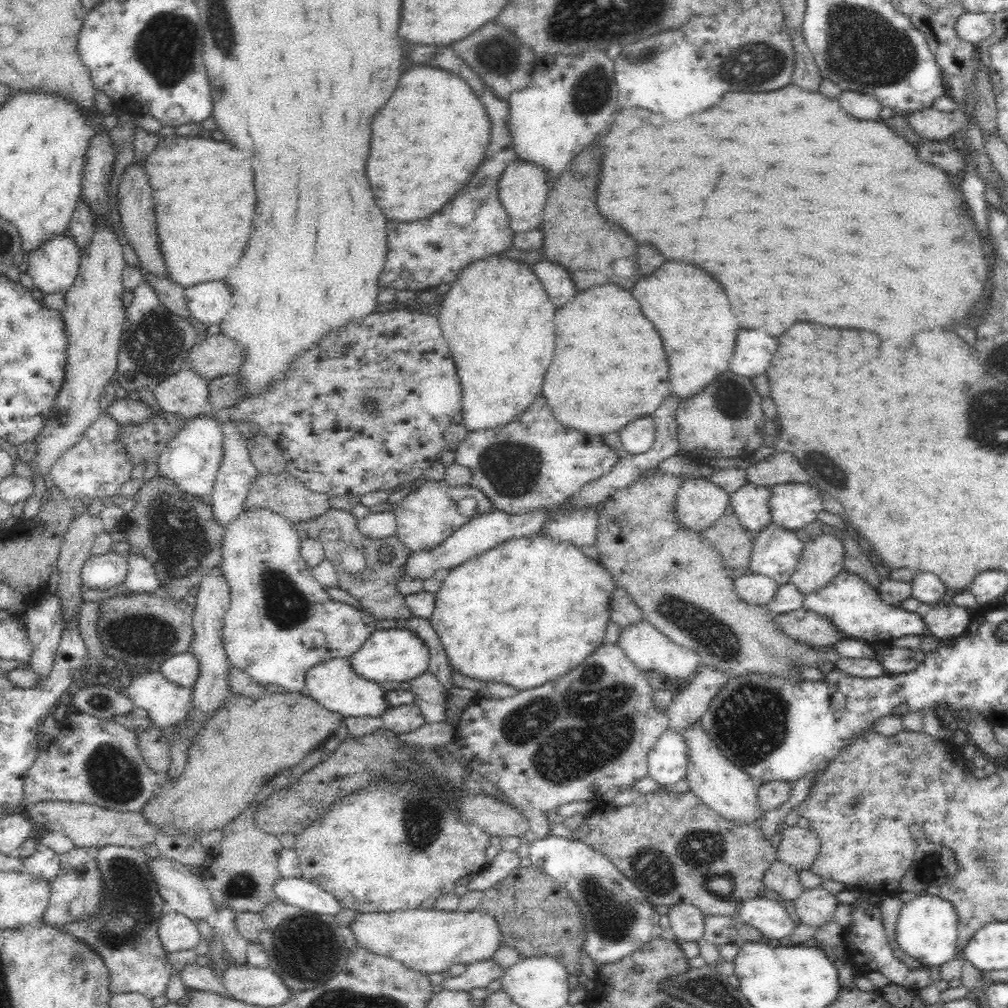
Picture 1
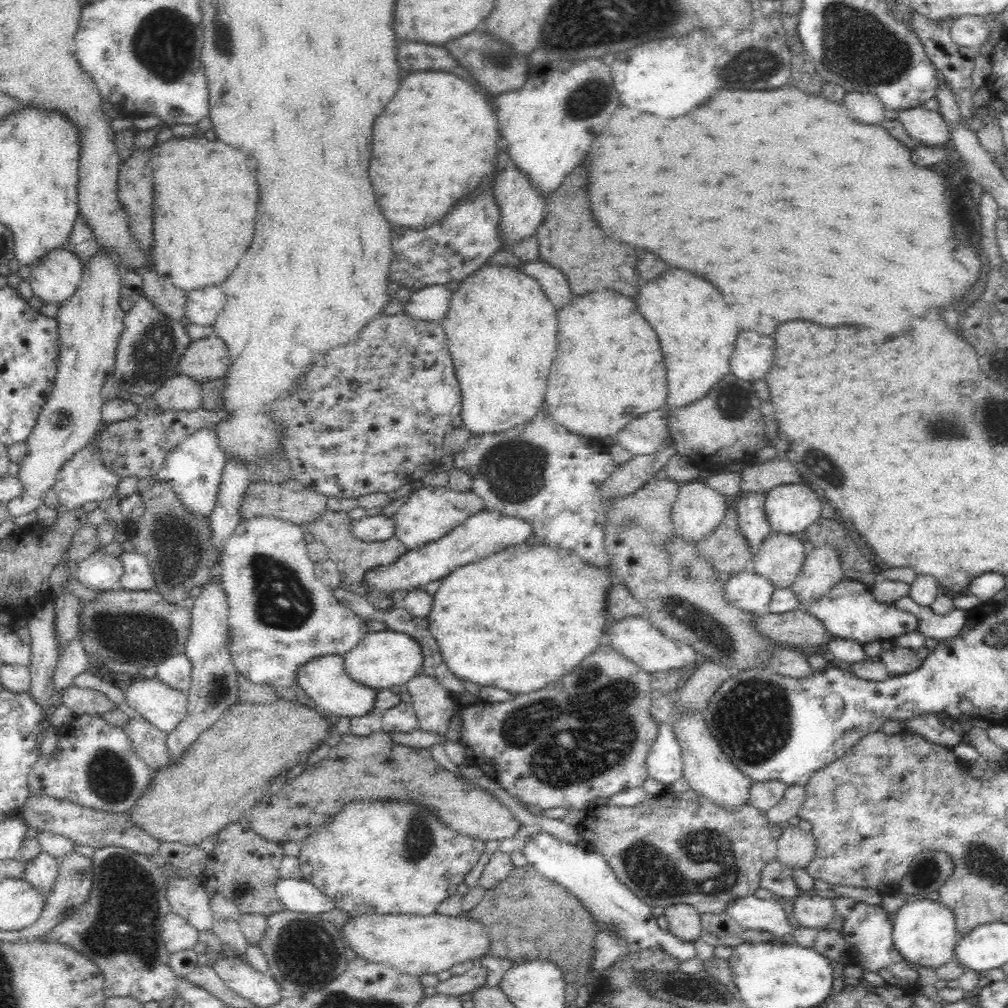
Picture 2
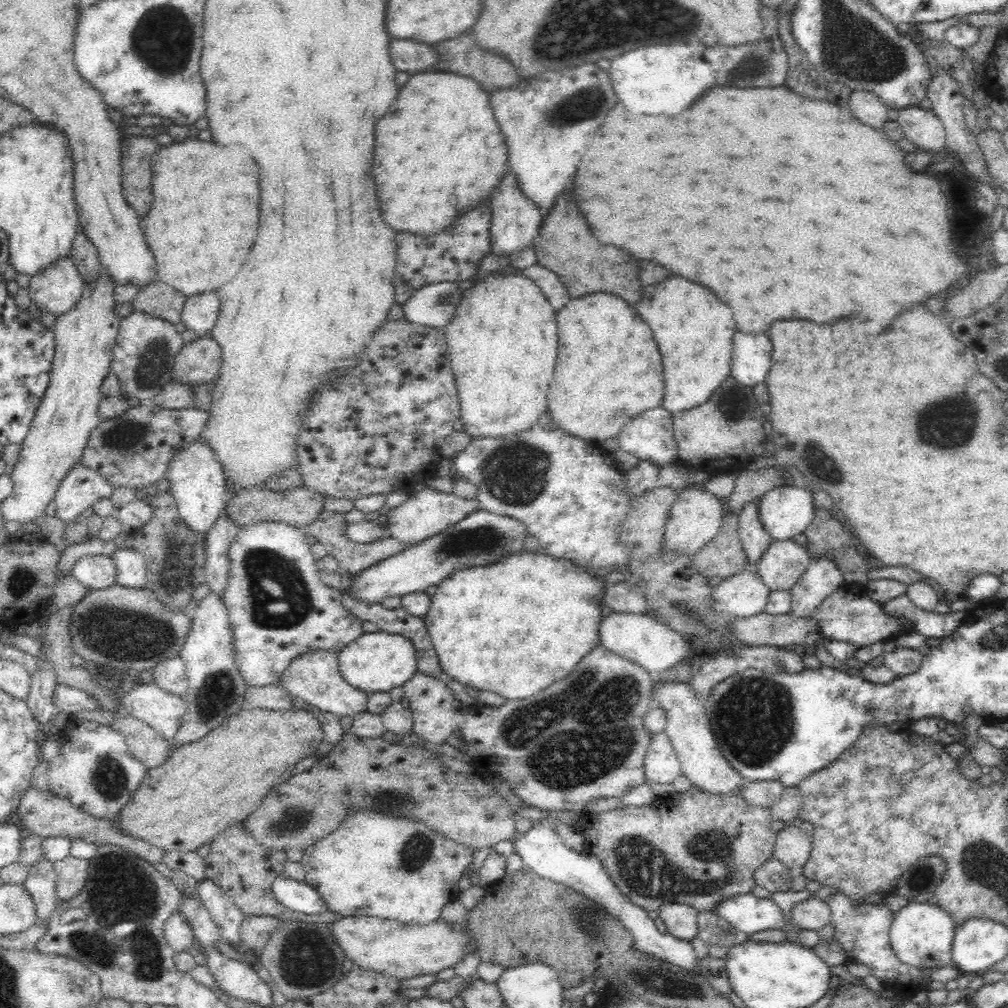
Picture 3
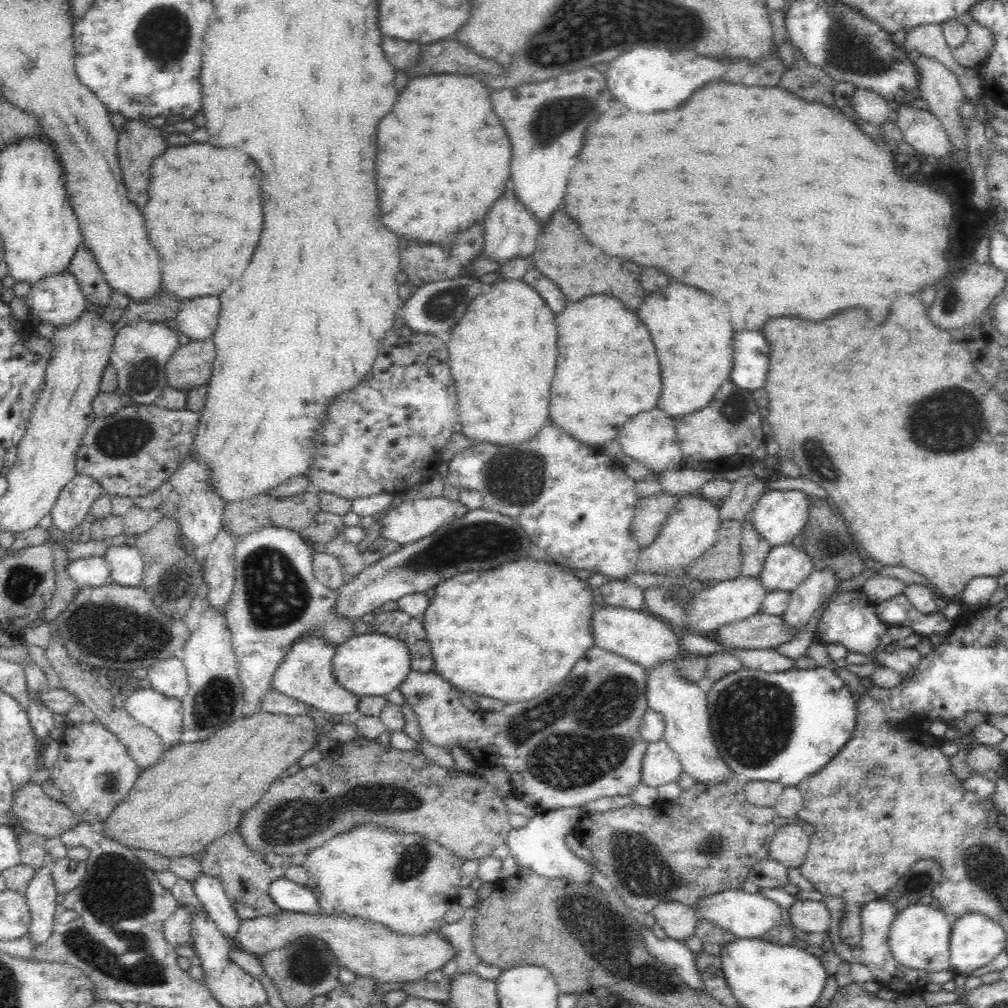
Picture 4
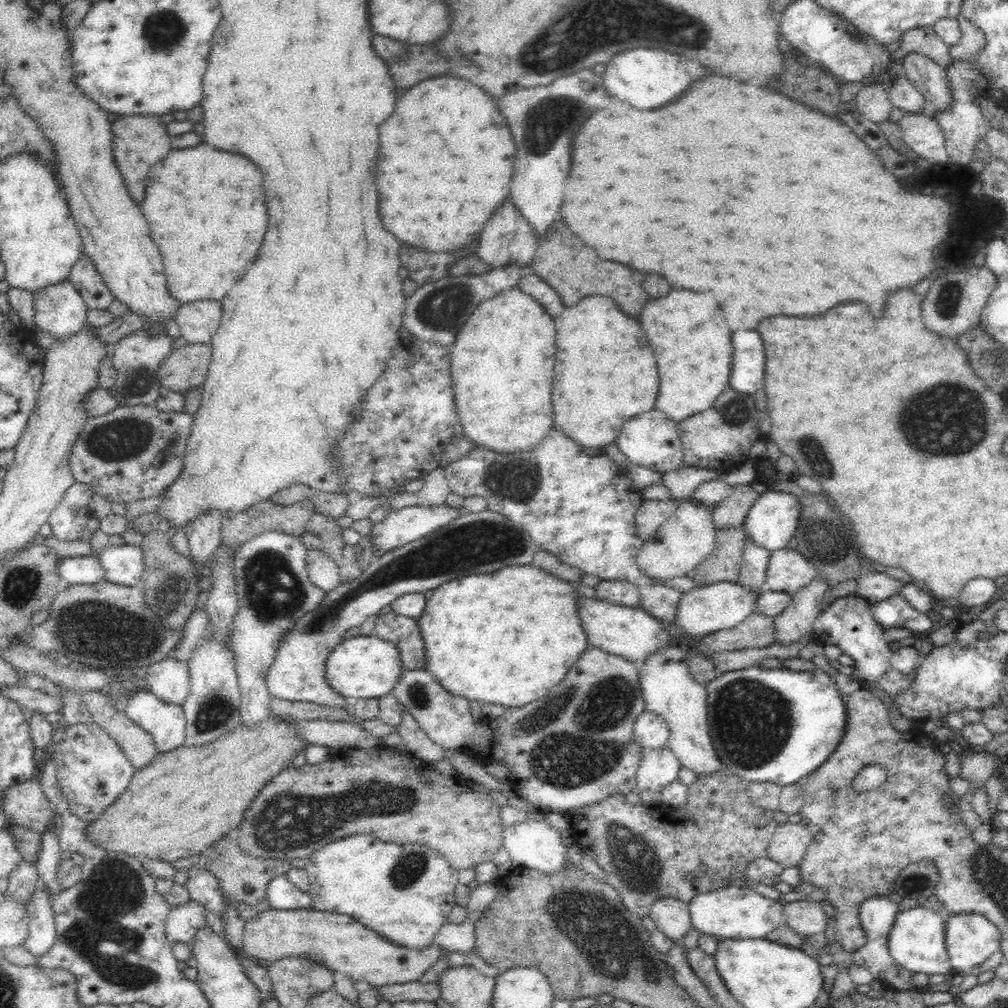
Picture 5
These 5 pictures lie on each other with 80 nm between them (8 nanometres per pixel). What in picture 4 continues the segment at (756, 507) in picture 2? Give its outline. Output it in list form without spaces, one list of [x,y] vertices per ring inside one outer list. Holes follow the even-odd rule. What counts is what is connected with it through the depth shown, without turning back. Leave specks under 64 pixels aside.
[[[747,518],[742,530],[741,536],[741,574],[744,578],[760,579],[762,567],[768,553],[770,552],[770,545],[766,539],[760,537],[750,518]]]

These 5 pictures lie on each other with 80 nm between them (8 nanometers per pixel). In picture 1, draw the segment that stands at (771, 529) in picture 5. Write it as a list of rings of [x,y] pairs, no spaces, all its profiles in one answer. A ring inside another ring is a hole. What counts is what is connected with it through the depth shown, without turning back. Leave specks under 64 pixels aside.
[[[783,483],[771,488],[771,523],[783,530],[804,529],[823,512],[822,492],[812,485]]]

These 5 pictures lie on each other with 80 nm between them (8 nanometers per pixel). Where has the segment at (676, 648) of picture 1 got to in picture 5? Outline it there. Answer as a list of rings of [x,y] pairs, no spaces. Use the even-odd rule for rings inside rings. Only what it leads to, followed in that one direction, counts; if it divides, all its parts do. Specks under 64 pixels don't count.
[[[579,596],[576,611],[578,611],[578,619],[582,623],[588,646],[605,650],[635,663],[641,662],[648,654],[652,654],[654,650],[660,650],[662,646],[670,646],[677,639],[670,637],[663,628],[664,624],[641,606],[629,607],[603,599]]]

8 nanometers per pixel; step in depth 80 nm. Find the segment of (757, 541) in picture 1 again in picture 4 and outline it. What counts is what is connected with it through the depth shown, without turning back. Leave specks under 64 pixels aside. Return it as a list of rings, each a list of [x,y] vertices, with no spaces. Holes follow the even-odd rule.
[[[791,543],[770,549],[761,572],[761,584],[766,591],[792,593],[813,573],[811,558]]]

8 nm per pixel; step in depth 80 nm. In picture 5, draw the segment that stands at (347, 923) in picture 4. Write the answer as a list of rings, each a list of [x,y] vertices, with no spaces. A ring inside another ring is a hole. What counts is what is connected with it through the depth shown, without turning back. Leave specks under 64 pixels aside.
[[[313,907],[290,910],[268,909],[245,921],[244,951],[260,963],[286,958],[307,958],[331,972],[338,972],[357,985],[380,987],[418,981],[440,958],[442,948],[435,943],[426,950],[407,950],[379,938],[354,918]]]

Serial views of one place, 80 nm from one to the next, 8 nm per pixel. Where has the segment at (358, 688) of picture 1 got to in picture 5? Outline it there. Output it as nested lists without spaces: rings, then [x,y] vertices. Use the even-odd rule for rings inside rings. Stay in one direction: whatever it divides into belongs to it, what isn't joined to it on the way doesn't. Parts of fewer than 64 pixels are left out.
[[[486,509],[486,512],[480,512],[480,514],[462,512],[461,516],[458,516],[447,526],[442,526],[442,529],[384,553],[382,556],[373,556],[365,572],[361,572],[355,579],[330,590],[314,610],[294,618],[294,624],[290,626],[290,630],[286,630],[284,638],[278,642],[274,662],[270,662],[270,668],[264,674],[268,693],[271,697],[290,702],[302,701],[324,706],[350,708],[352,702],[338,693],[334,693],[324,677],[326,658],[330,656],[334,647],[344,639],[344,633],[348,629],[360,626],[370,615],[376,615],[381,608],[390,605],[396,598],[402,597],[404,594],[424,593],[428,589],[434,590],[445,582],[461,576],[490,573],[509,566],[530,565],[538,550],[540,550],[539,546],[532,542],[522,526],[514,524],[502,514]]]

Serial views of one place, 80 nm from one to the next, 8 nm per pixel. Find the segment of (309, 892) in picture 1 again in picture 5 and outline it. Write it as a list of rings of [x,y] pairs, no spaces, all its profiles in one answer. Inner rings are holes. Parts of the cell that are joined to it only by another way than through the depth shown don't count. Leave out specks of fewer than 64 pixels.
[[[278,874],[268,882],[266,898],[270,908],[290,910],[312,907],[312,899],[309,893],[302,892],[294,886],[285,874]]]

